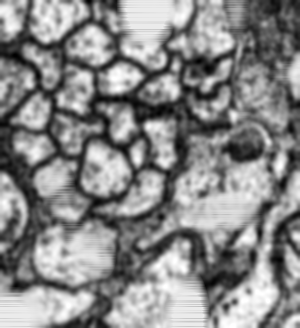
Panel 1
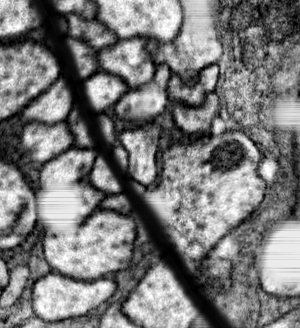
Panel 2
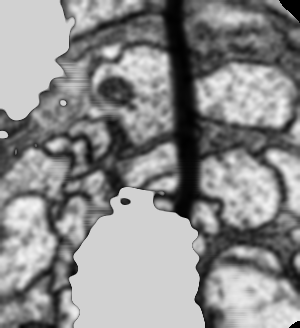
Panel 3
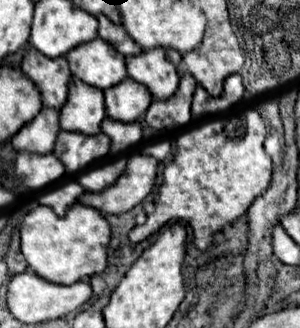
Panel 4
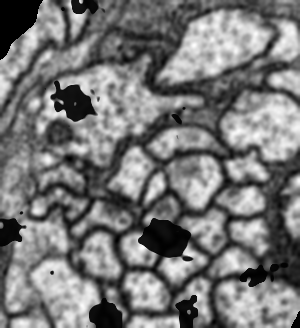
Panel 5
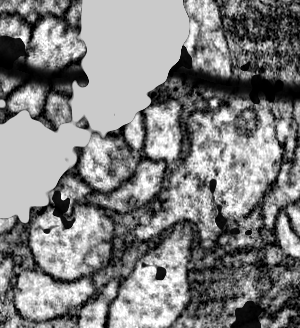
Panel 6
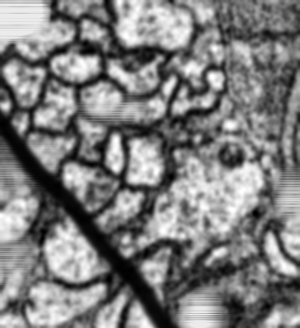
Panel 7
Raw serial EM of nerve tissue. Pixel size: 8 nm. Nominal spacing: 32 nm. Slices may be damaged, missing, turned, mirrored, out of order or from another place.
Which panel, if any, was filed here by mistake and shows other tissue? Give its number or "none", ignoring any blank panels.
none

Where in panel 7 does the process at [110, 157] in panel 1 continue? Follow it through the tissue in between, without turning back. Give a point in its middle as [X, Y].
[84, 190]

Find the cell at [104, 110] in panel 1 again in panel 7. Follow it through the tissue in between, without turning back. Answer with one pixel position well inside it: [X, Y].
[93, 135]

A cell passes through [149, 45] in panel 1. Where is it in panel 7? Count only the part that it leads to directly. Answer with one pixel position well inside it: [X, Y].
[139, 75]

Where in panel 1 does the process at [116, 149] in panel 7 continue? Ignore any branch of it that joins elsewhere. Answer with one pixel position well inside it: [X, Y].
[138, 152]

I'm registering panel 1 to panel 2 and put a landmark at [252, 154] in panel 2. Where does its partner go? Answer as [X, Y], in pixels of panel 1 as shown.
[267, 145]

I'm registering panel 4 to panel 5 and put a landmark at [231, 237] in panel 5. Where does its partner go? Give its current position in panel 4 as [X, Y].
[53, 159]

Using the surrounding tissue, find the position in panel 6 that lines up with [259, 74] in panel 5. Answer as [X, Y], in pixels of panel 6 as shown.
[103, 285]

